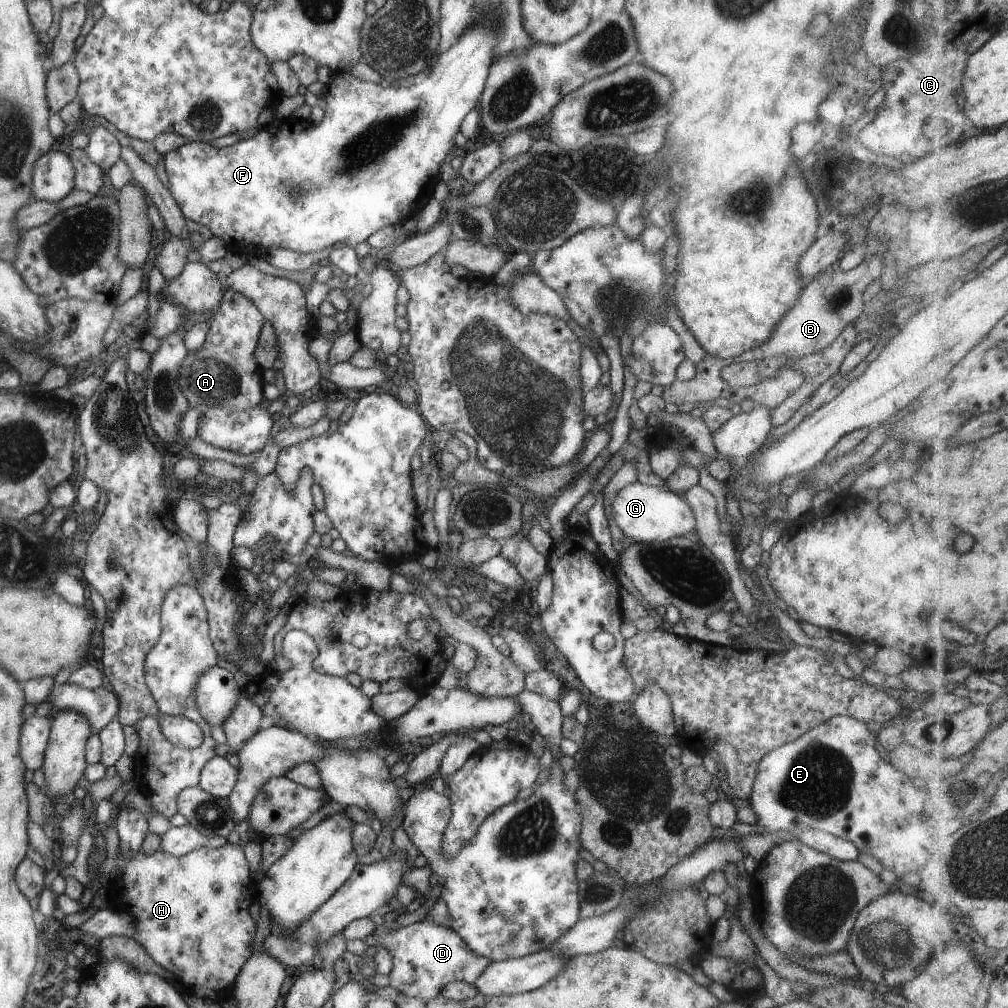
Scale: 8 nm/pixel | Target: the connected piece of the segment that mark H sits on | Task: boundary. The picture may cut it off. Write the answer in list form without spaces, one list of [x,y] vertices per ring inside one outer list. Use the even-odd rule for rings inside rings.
[[[237,844],[193,849],[176,857],[161,850],[146,855],[139,849],[133,857],[124,859],[117,850],[117,864],[108,888],[108,908],[127,911],[136,922],[133,938],[145,952],[175,976],[183,991],[199,998],[221,1002],[227,995],[241,965],[252,953],[255,924],[249,916],[249,906],[257,900],[256,883],[251,879],[244,852]]]

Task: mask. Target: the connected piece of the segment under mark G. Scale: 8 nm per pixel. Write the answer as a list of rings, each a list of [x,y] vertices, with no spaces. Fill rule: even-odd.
[[[637,481],[618,490],[609,507],[612,520],[630,542],[663,541],[672,537],[684,537],[695,530],[692,510],[683,498],[677,493],[639,484]]]

